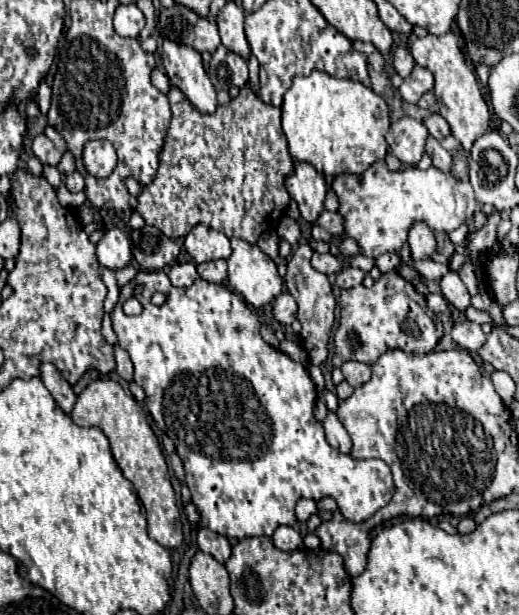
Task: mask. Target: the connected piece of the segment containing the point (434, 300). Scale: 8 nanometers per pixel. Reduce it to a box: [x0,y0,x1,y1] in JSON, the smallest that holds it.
[426,294,449,314]

